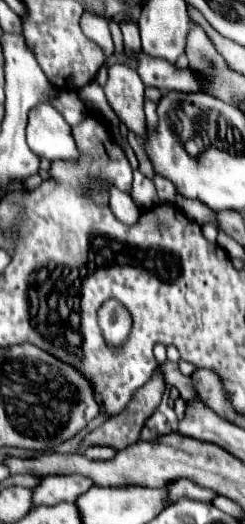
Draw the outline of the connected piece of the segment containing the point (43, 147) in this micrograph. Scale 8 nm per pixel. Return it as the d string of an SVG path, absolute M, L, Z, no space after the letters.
M39 105L31 109L27 123L27 145L31 147L33 153L49 161L77 159L71 127L49 105Z

